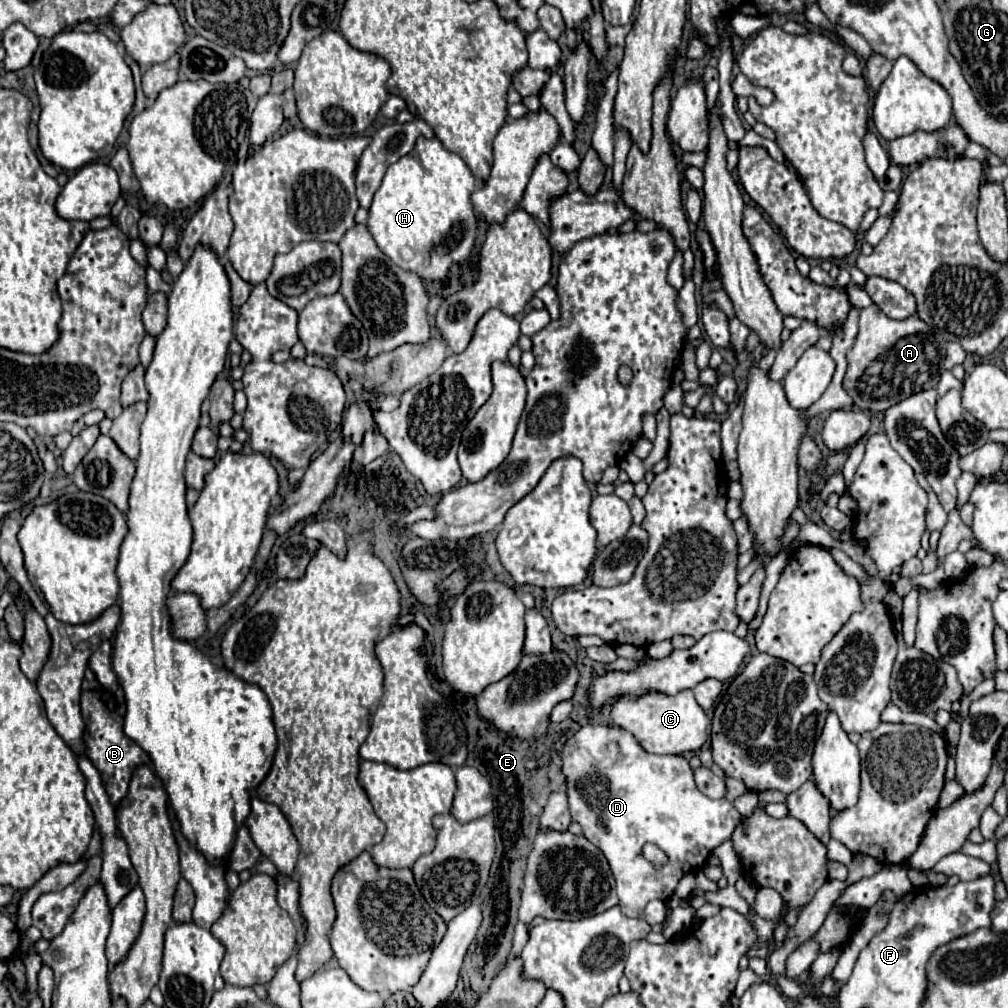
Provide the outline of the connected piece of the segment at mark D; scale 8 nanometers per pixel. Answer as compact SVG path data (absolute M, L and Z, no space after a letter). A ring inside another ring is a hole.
M586 725L570 737L562 751L562 773L566 777L572 821L580 823L584 837L608 859L616 879L620 909L628 917L640 917L646 903L652 899L668 901L680 877L696 867L700 869L712 849L726 841L742 819L730 801L708 799L702 791L698 791L686 757L646 753L628 731L616 725ZM644 843L656 843L668 853L668 863L662 869L654 869L654 865L642 857Z

